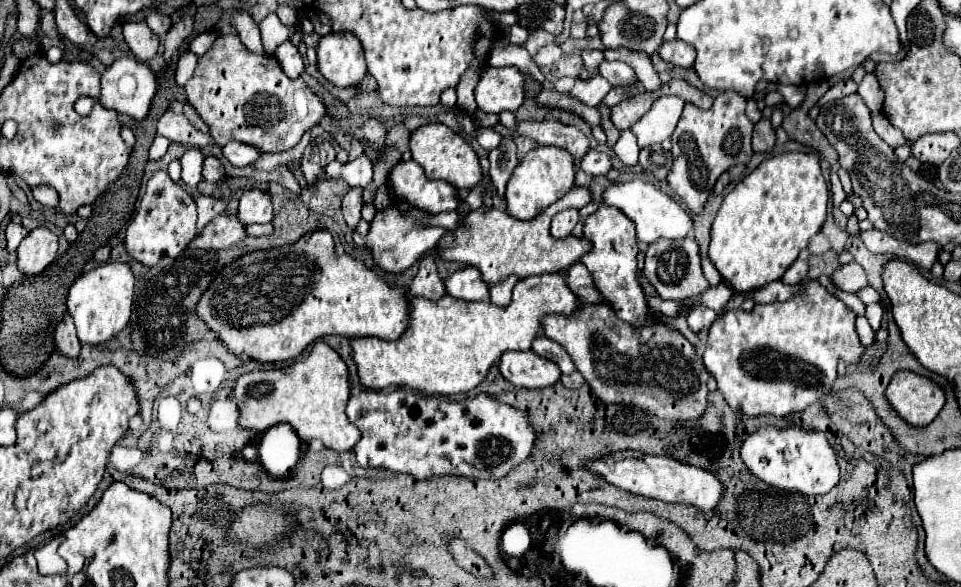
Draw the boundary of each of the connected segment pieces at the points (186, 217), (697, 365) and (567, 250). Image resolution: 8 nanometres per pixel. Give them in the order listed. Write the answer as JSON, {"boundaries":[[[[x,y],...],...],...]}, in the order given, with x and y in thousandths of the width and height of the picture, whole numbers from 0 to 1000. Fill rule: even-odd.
{"boundaries":[[[[173,290],[162,293],[154,313],[152,327],[146,341],[146,354],[139,365],[133,392],[131,392],[131,429],[148,446],[150,453],[162,453],[171,436],[185,436],[196,416],[204,405],[204,348],[198,330],[181,313]]],[[[612,518],[604,538],[570,538],[566,545],[566,569],[581,583],[597,613],[601,634],[608,641],[616,668],[624,678],[626,688],[649,688],[656,695],[670,698],[674,705],[685,709],[691,719],[724,719],[735,702],[735,675],[737,675],[737,634],[730,620],[730,610],[726,606],[724,593],[701,559],[695,559],[693,552],[681,552],[678,555],[678,576],[676,583],[666,583],[666,559],[662,559],[656,549],[649,549],[637,532],[633,518]]],[[[597,317],[595,327],[591,327],[581,344],[572,349],[566,361],[562,361],[558,375],[552,378],[541,378],[516,354],[512,354],[510,361],[504,361],[499,354],[483,368],[483,385],[479,385],[475,399],[466,395],[466,402],[462,402],[462,409],[458,412],[458,433],[464,443],[485,446],[489,453],[499,457],[508,484],[518,484],[533,467],[539,477],[547,477],[552,470],[562,470],[562,467],[585,467],[595,450],[604,446],[604,440],[616,422],[616,412],[599,402],[591,402],[587,409],[574,409],[571,395],[572,380],[581,361],[592,354],[604,358],[614,344],[616,344],[614,320]]]]}

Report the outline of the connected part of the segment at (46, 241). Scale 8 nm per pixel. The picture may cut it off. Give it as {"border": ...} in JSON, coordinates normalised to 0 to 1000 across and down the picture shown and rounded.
{"border":[[[50,388],[33,392],[19,419],[19,460],[27,470],[46,463],[60,433],[60,405]]]}

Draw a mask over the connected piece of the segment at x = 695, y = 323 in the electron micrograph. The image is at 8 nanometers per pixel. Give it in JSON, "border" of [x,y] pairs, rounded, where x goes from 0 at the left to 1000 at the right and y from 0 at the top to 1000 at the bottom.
{"border":[[[724,521],[722,528],[718,528],[716,535],[716,555],[720,566],[730,566],[737,562],[741,555],[741,549],[745,545],[745,532],[735,525],[735,521]]]}

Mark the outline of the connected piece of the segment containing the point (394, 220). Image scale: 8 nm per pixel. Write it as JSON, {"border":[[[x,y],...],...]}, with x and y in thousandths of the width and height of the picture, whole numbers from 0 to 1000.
{"border":[[[400,354],[400,358],[391,361],[381,405],[377,405],[373,395],[367,395],[366,405],[369,419],[383,421],[387,426],[389,443],[398,460],[420,463],[435,440],[450,429],[456,419],[456,412],[460,409],[462,399],[464,399],[464,388],[458,388],[458,385],[454,385],[454,388],[435,388],[429,375],[420,375],[416,368],[414,354]]]}

